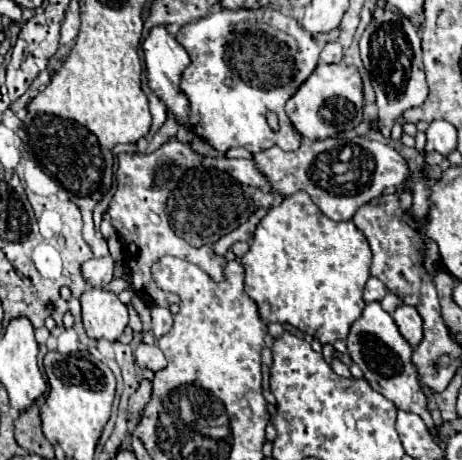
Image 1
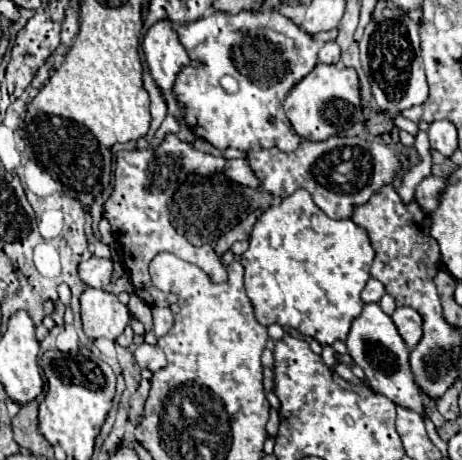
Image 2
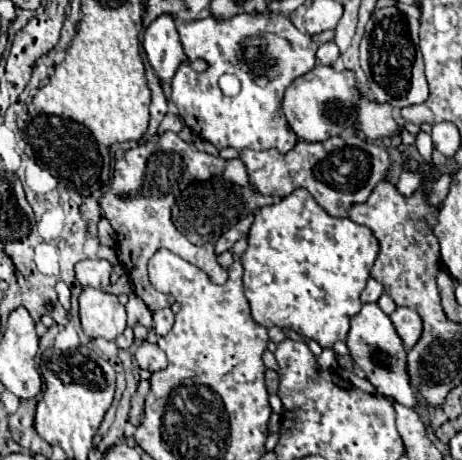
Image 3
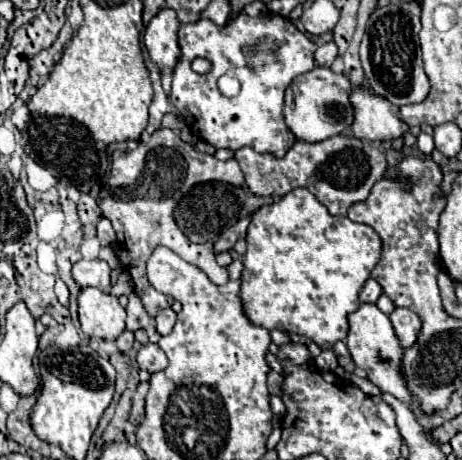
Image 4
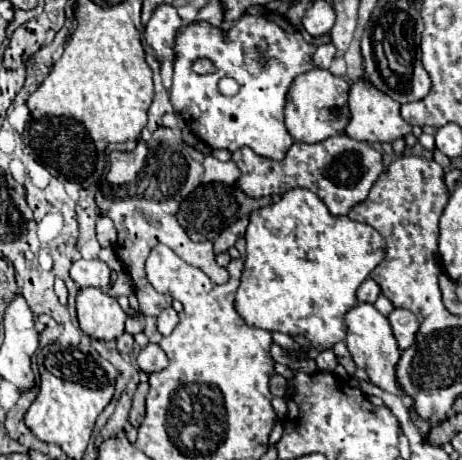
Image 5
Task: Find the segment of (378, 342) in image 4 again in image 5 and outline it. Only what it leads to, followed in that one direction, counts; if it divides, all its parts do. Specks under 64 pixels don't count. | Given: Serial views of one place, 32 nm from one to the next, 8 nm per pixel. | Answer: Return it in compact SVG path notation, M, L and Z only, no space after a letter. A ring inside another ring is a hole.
M358 304L356 308L352 308L346 314L346 328L348 328L346 346L348 346L356 366L366 370L370 382L376 384L378 388L392 392L398 398L406 398L408 394L402 390L402 386L398 384L398 378L396 378L396 366L398 366L402 350L398 348L398 342L394 338L388 318L384 314L380 314L374 304Z

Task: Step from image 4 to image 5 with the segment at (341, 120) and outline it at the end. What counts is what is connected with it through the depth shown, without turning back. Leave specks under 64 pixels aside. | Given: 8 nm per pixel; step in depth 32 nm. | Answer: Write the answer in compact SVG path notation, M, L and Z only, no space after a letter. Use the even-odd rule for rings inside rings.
M312 68L310 72L300 74L288 94L286 94L286 128L298 142L322 142L330 136L342 134L350 122L350 108L348 108L348 92L350 84L342 76L334 76L326 68Z

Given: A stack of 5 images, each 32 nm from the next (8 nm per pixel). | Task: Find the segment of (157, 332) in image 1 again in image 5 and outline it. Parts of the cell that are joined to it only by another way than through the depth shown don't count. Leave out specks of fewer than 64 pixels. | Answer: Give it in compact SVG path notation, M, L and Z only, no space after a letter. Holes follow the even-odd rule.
M166 308L164 312L160 312L156 322L158 322L158 332L162 336L168 336L174 330L174 326L178 324L178 314L174 312L174 308Z

